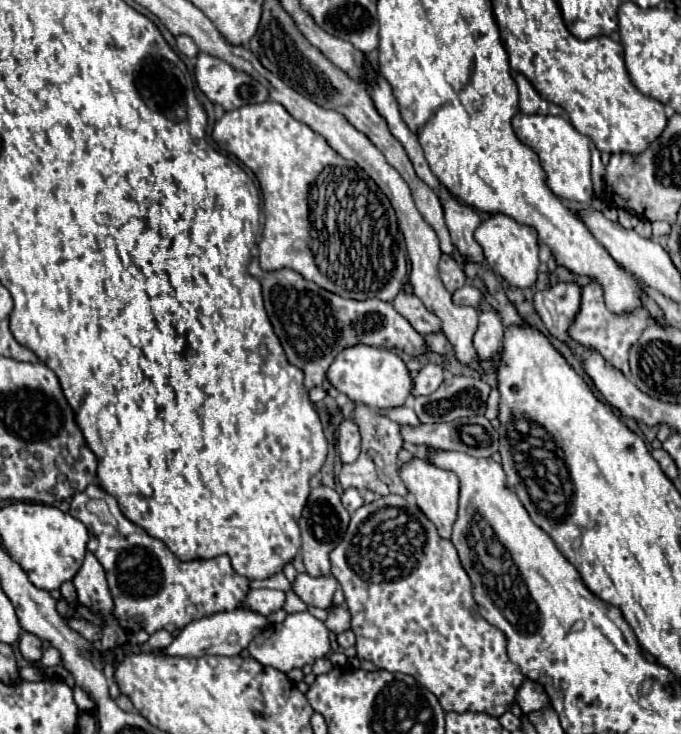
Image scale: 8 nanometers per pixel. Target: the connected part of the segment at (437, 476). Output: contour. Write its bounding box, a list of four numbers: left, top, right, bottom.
[400,457,458,539]

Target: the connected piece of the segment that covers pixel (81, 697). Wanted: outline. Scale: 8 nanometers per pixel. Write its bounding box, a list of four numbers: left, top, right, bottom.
[74,687,96,713]

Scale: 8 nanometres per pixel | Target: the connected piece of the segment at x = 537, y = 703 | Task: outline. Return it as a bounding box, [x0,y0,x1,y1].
[516,679,550,715]

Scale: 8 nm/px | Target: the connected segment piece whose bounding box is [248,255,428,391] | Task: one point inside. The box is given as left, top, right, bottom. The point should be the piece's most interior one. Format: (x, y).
(313, 325)

